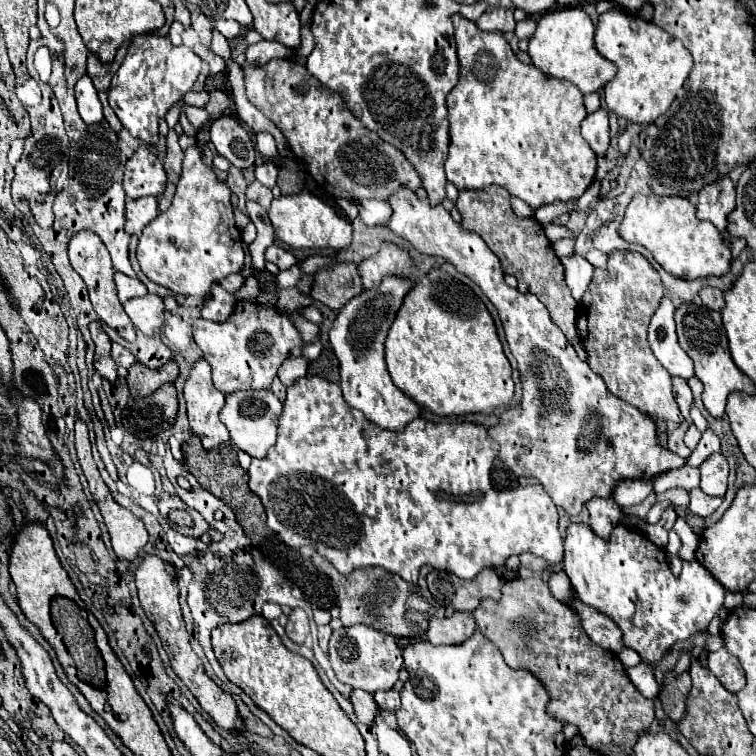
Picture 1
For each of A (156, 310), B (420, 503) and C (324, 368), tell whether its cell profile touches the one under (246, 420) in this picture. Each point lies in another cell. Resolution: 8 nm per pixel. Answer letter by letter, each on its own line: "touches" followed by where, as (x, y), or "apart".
A: apart
B: touches (276, 435)
C: apart

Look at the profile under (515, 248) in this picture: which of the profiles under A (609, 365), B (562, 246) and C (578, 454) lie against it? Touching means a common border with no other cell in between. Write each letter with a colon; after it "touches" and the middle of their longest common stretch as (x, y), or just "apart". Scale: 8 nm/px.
A: touches (577, 324)
B: touches (555, 252)
C: touches (548, 314)

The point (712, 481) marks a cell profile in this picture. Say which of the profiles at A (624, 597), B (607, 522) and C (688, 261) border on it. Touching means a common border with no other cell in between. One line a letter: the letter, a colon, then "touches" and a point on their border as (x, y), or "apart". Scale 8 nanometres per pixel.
A: apart
B: apart
C: apart

